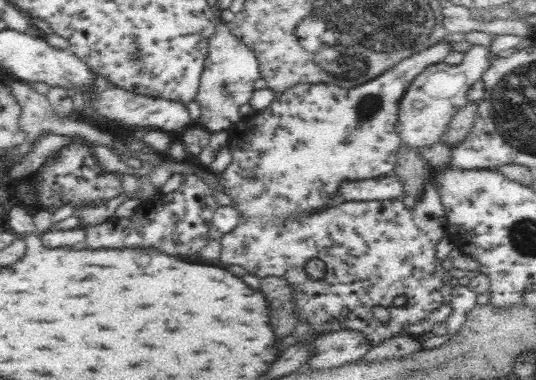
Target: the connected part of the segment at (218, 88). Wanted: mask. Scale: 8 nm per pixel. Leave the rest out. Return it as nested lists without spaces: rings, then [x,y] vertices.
[[[225,19],[221,22],[217,24],[215,34],[209,37],[205,70],[201,74],[199,91],[194,98],[198,107],[198,124],[217,133],[242,122],[239,106],[249,103],[260,84],[260,67],[256,53],[227,30]]]

